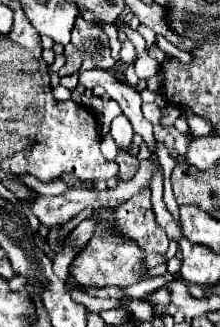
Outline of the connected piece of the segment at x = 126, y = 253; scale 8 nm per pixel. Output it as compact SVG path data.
M107 231L103 237L99 237L99 241L97 241L97 235L95 235L87 243L87 247L71 261L69 275L83 287L91 287L91 285L125 287L125 285L133 285L147 271L147 267L143 267L143 263L141 263L143 255L145 253L139 247L133 247L133 243L125 243L125 239L121 239L121 235L111 235L111 231Z

